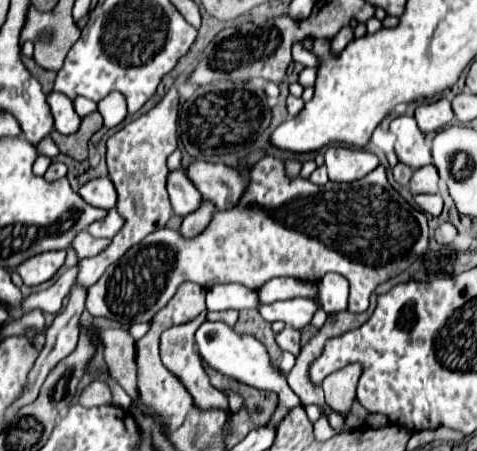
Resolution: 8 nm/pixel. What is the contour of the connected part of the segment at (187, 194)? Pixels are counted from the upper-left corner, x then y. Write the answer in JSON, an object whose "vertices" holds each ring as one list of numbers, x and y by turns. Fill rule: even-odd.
{"vertices":[[182,169,170,171,166,177,166,191,170,195,170,203,176,215,188,215,192,211,196,211,196,207,200,205,202,195,196,191,196,187,192,187,192,183,186,179]]}

